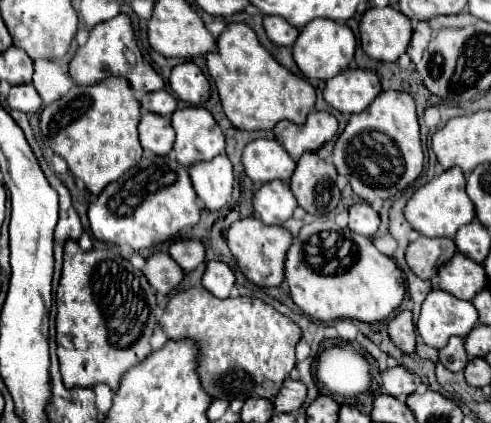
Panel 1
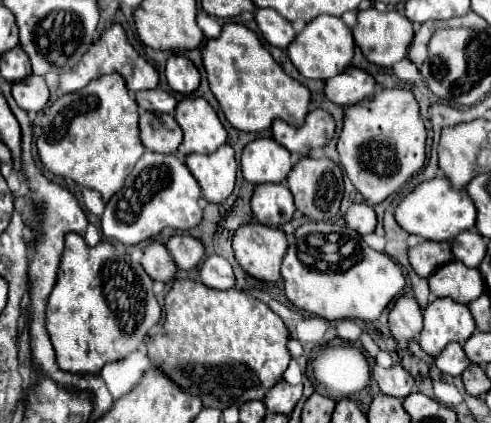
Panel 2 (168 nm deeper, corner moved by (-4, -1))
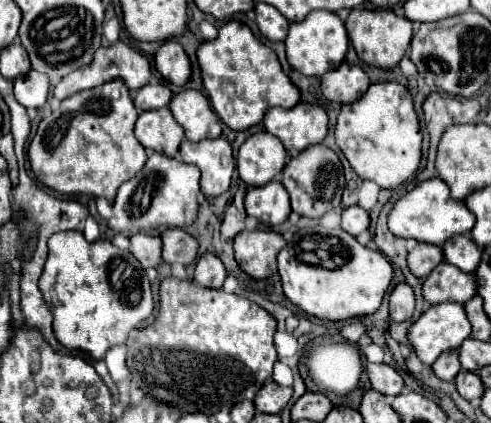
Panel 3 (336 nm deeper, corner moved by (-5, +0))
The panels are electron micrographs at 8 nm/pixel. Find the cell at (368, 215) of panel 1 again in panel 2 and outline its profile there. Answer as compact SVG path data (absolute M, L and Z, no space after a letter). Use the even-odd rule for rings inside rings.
M366 203L350 205L350 209L346 213L346 225L360 235L368 235L376 227L376 213Z

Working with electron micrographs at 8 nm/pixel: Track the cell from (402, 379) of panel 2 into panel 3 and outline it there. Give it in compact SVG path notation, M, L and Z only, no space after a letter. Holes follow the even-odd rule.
M367 364L367 372L373 390L385 396L397 396L405 388L401 374L389 364Z

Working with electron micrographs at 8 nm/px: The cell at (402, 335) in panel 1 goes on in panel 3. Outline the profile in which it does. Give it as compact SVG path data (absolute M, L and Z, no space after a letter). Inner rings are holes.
M401 282L395 286L395 290L389 296L389 314L393 322L405 322L413 318L415 310L415 296L409 284Z

